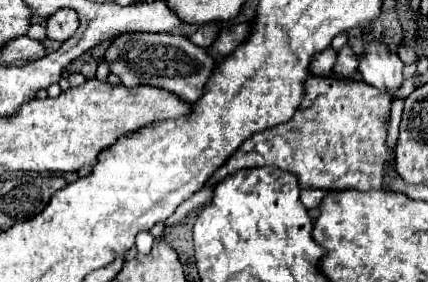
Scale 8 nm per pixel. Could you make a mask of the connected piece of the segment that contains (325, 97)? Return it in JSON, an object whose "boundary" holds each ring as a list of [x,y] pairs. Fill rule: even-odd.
{"boundary":[[[309,76],[305,98],[288,122],[255,133],[209,178],[219,184],[227,176],[257,166],[277,166],[297,176],[301,188],[379,190],[391,154],[385,146],[391,96],[353,80]]]}

